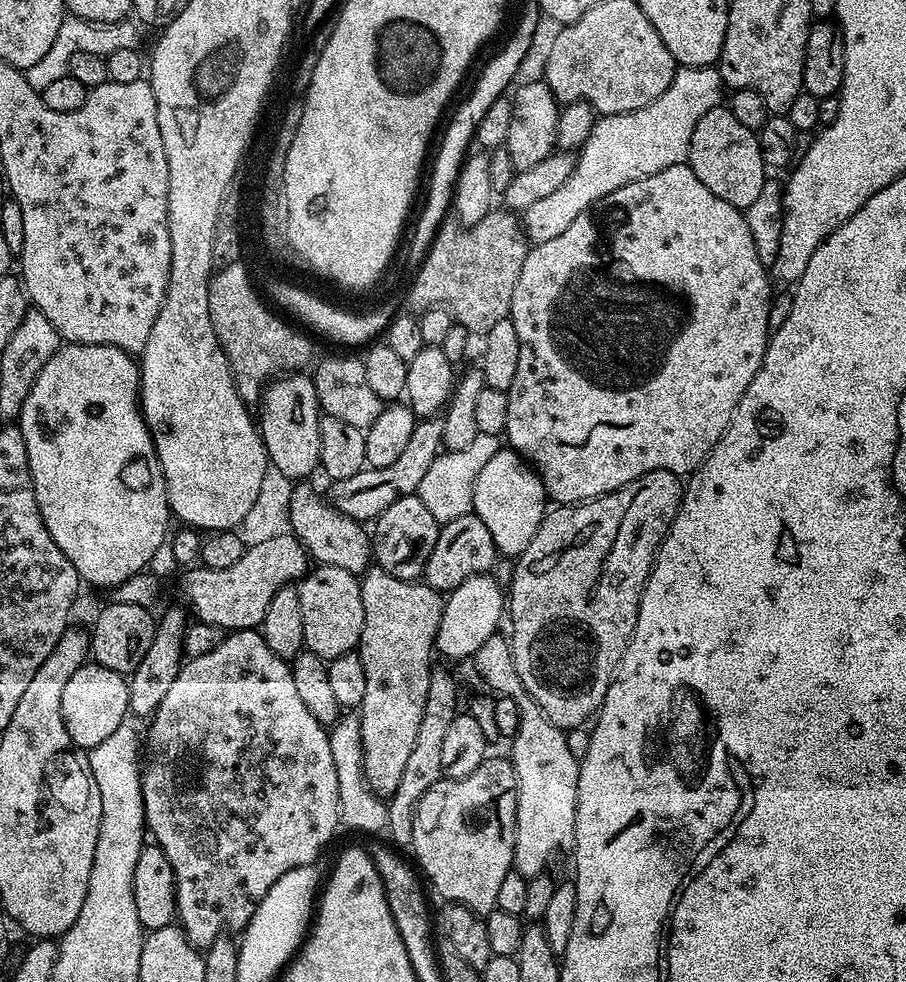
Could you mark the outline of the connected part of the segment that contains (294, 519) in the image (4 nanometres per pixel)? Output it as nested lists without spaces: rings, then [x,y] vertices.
[[[300,482],[293,487],[290,506],[288,507],[291,535],[303,544],[305,553],[311,559],[312,556],[316,559],[317,565],[338,566],[342,570],[350,570],[357,574],[367,572],[374,557],[372,541],[365,525],[359,520],[342,514],[336,509],[335,504],[327,499],[324,500],[320,500],[319,494],[308,485],[308,482]]]

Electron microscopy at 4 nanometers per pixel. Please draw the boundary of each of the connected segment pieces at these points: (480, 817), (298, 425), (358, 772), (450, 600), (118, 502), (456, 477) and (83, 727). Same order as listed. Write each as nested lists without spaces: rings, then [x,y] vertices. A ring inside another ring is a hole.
[[[495,754],[489,755],[474,774],[465,780],[441,778],[422,798],[414,814],[414,834],[411,855],[416,855],[415,863],[420,863],[419,871],[428,875],[432,888],[445,901],[460,904],[477,914],[487,914],[496,906],[498,889],[502,878],[513,871],[514,846],[516,845],[516,775],[511,759]]]
[[[308,374],[305,376],[284,376],[281,380],[274,380],[263,389],[262,399],[258,404],[258,409],[260,408],[260,416],[258,412],[260,436],[268,451],[271,467],[286,474],[288,480],[300,482],[308,478],[312,471],[317,471],[320,468],[320,417],[322,413],[320,404],[316,400],[316,388],[312,384],[311,375]]]
[[[344,714],[331,725],[330,754],[334,754],[334,770],[338,770],[338,798],[340,799],[340,823],[356,832],[381,832],[388,826],[387,803],[368,784],[364,774],[364,742],[360,733],[360,717]]]
[[[492,574],[472,576],[462,586],[447,593],[442,622],[438,626],[435,651],[448,660],[472,658],[487,639],[497,635],[500,615],[506,612],[506,596],[500,593],[502,584]]]
[[[69,344],[56,349],[56,353],[42,366],[26,402],[22,406],[18,417],[18,425],[22,438],[26,442],[26,454],[28,455],[28,470],[32,475],[34,494],[38,502],[38,510],[42,514],[42,522],[54,538],[58,550],[66,554],[66,558],[74,566],[74,570],[80,575],[81,581],[92,584],[101,584],[104,588],[115,589],[126,583],[132,576],[139,576],[144,568],[156,556],[159,548],[163,549],[166,537],[169,535],[168,520],[170,521],[170,509],[168,507],[168,487],[162,474],[160,459],[156,456],[156,447],[152,441],[152,433],[148,431],[148,423],[142,415],[142,409],[138,403],[140,398],[140,369],[137,361],[129,353],[120,348],[108,347],[105,344]]]
[[[479,432],[466,446],[466,450],[458,452],[445,451],[436,457],[435,462],[426,470],[426,478],[420,483],[419,498],[426,505],[426,510],[434,514],[434,518],[442,526],[454,518],[462,518],[473,511],[474,482],[478,482],[478,474],[482,474],[482,466],[494,458],[494,454],[502,446],[500,436]]]
[[[95,662],[84,663],[76,671],[74,678],[70,678],[70,682],[66,682],[66,690],[62,690],[62,722],[77,749],[87,750],[98,746],[98,742],[104,741],[105,738],[110,738],[110,734],[114,734],[114,730],[125,727],[127,720],[124,719],[129,719],[130,716],[128,683],[125,673],[115,672]]]

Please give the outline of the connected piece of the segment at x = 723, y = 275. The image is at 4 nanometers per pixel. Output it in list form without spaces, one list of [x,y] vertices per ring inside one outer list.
[[[687,162],[666,166],[666,170],[658,170],[658,174],[650,174],[646,178],[635,180],[618,190],[614,190],[609,196],[603,196],[602,199],[596,201],[591,210],[578,214],[578,218],[574,218],[574,222],[566,230],[562,230],[562,234],[558,234],[558,238],[550,238],[550,242],[542,242],[529,247],[526,262],[522,264],[522,274],[518,274],[518,282],[514,286],[514,294],[512,295],[510,318],[514,322],[514,330],[518,330],[520,349],[518,350],[518,371],[514,373],[514,382],[508,387],[507,391],[509,409],[506,415],[504,432],[506,433],[506,440],[508,436],[509,441],[507,440],[507,443],[540,473],[540,480],[544,483],[545,493],[551,499],[553,496],[557,505],[571,506],[583,504],[586,500],[597,500],[599,496],[616,492],[622,486],[642,478],[642,474],[650,474],[654,470],[670,470],[674,475],[681,478],[695,472],[704,463],[704,458],[711,452],[712,447],[723,438],[724,431],[730,426],[732,415],[742,398],[742,394],[746,394],[754,374],[758,374],[758,370],[762,366],[762,358],[764,357],[764,351],[768,349],[770,335],[767,324],[770,303],[768,284],[770,285],[769,273],[766,271],[765,265],[760,263],[756,254],[754,240],[750,238],[750,226],[746,226],[743,211],[730,206],[728,202],[722,202],[722,198],[710,194],[710,190],[706,190],[706,186],[702,186],[702,182],[698,182],[698,174],[694,174],[694,170]]]

